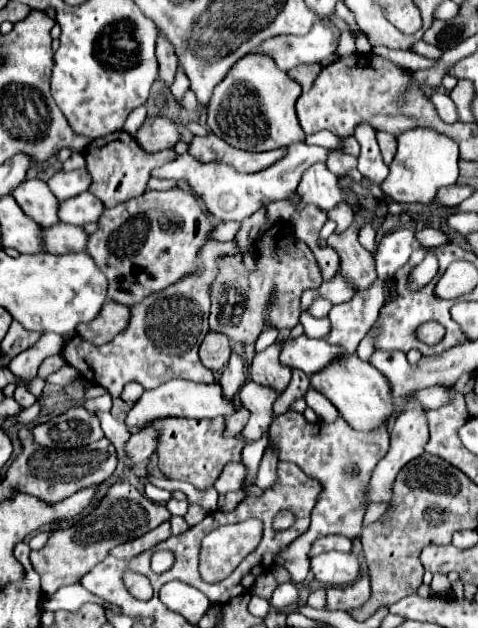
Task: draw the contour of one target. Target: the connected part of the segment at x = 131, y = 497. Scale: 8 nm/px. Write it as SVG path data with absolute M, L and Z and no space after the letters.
M127 483L113 485L91 515L87 515L85 519L81 519L79 523L65 531L55 531L43 549L31 551L31 565L41 577L43 595L51 595L63 585L77 583L89 569L93 569L107 557L107 551L111 547L137 539L169 519L171 513L167 511L165 505L149 501L133 485Z

